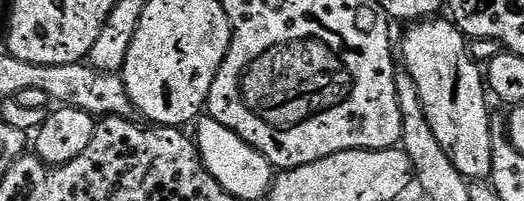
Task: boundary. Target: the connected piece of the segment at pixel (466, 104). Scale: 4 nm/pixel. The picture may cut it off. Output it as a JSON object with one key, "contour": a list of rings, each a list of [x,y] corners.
{"contour":[[[436,17],[432,20],[421,20],[411,24],[400,47],[404,57],[405,72],[413,77],[419,91],[422,107],[436,139],[450,157],[454,167],[468,181],[484,181],[489,178],[492,169],[492,116],[488,111],[488,91],[481,66],[474,60],[469,49],[467,36],[451,21]]]}

